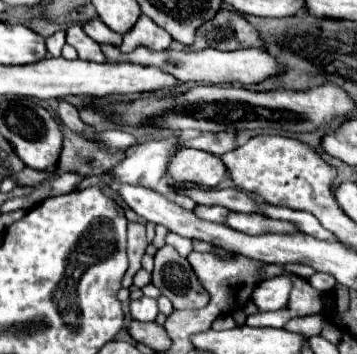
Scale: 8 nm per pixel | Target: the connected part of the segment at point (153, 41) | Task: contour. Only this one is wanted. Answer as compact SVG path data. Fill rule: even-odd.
M140 16L136 26L128 34L124 34L122 52L128 54L138 46L146 46L150 50L168 50L170 42L172 38L166 30L160 30L152 20L148 20L146 16Z

